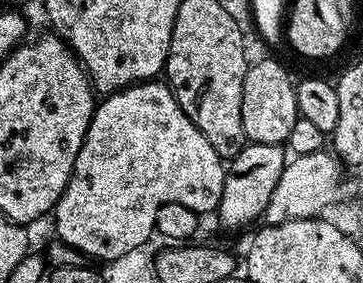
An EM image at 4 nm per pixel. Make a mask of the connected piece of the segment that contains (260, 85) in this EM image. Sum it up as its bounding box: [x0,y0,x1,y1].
[241,58,299,145]

